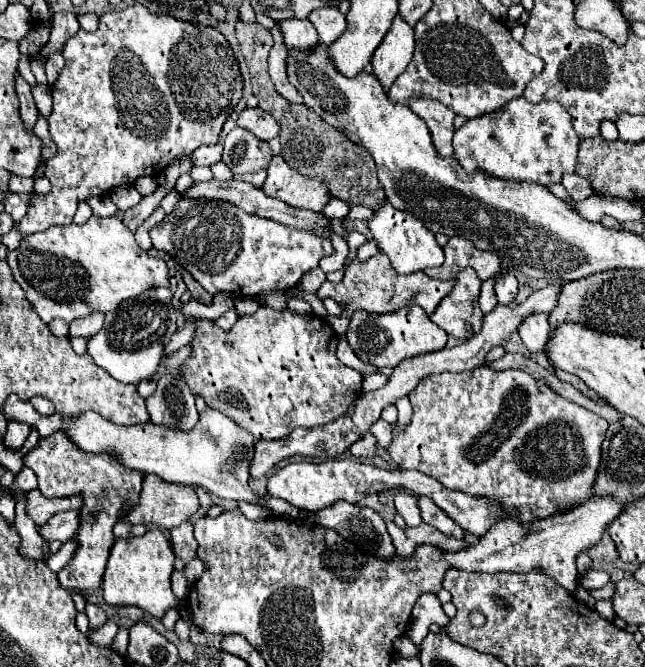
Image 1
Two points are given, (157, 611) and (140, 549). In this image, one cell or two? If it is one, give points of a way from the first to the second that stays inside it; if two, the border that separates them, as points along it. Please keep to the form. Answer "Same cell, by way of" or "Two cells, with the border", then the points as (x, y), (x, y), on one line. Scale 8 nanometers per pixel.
Same cell, by way of (151, 578)

